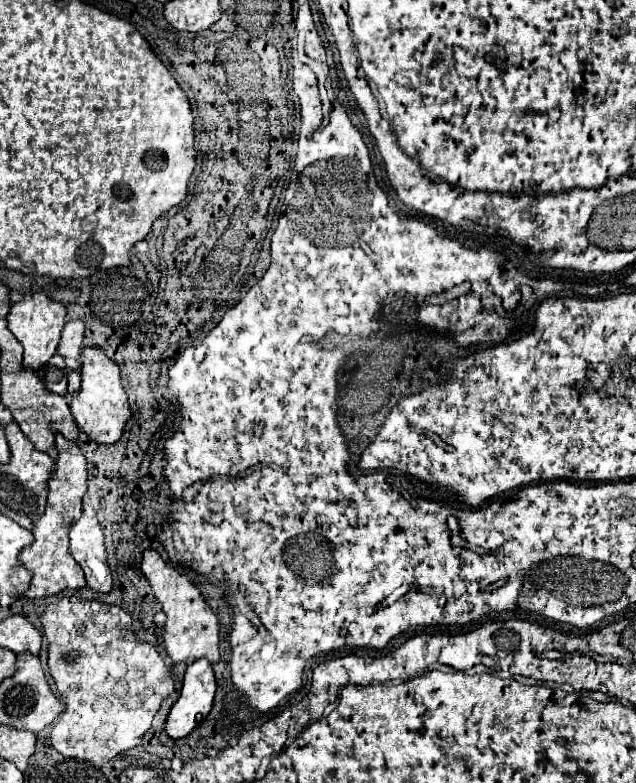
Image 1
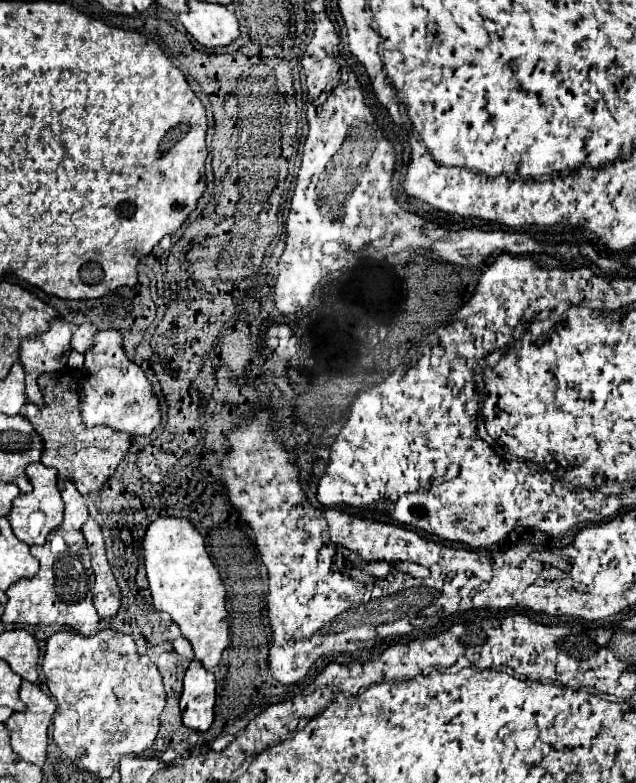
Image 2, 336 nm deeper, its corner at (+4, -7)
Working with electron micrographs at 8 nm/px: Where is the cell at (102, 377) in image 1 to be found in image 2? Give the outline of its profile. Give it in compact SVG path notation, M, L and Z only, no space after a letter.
M120 330L96 332L94 346L86 352L86 362L80 374L80 412L86 426L106 424L132 436L152 434L152 430L158 428L162 420L160 402L144 370L126 356L122 338L124 336Z

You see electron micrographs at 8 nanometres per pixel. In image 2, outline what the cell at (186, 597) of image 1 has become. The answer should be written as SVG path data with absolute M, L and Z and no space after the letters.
M158 518L148 526L142 546L156 610L172 616L184 638L190 640L196 660L200 660L206 670L212 670L230 644L230 628L226 588L206 552L202 534L186 518Z

